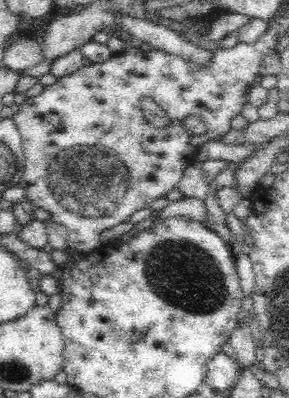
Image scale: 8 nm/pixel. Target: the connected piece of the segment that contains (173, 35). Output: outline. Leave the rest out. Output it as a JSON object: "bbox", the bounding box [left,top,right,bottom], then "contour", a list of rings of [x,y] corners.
{"bbox":[119,16,211,65],"contour":[[[122,16],[119,19],[121,27],[128,31],[133,38],[144,43],[150,43],[154,50],[162,50],[170,54],[175,54],[182,58],[195,61],[202,65],[211,59],[211,53],[206,49],[199,49],[192,43],[187,43],[180,33],[162,24],[154,24],[144,18],[128,18]]]}

